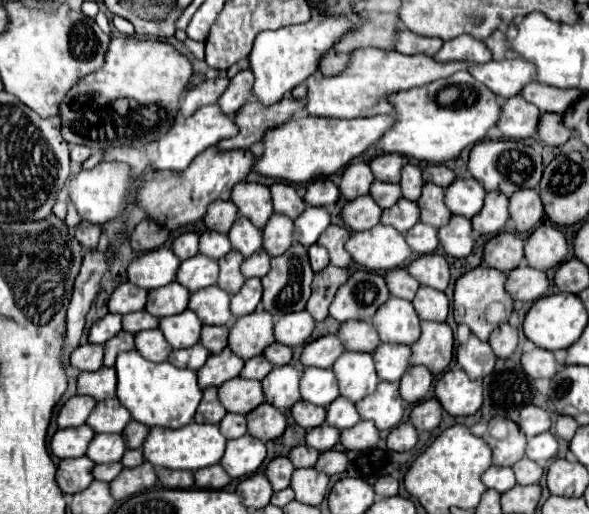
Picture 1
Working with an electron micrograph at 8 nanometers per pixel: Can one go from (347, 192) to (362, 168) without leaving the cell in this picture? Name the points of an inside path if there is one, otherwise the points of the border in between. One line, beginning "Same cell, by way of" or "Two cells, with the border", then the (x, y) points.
Same cell, by way of (353, 176)

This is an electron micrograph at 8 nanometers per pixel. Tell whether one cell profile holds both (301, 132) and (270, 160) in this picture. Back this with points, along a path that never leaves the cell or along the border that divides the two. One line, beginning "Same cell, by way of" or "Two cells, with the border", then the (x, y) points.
Same cell, by way of (292, 151)

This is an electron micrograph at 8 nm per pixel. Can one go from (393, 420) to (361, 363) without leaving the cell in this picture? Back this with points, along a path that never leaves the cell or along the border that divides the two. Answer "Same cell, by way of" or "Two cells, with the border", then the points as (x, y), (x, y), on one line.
Two cells, with the border (355, 403), (358, 403), (360, 400), (363, 400), (366, 396), (373, 394), (381, 381)

